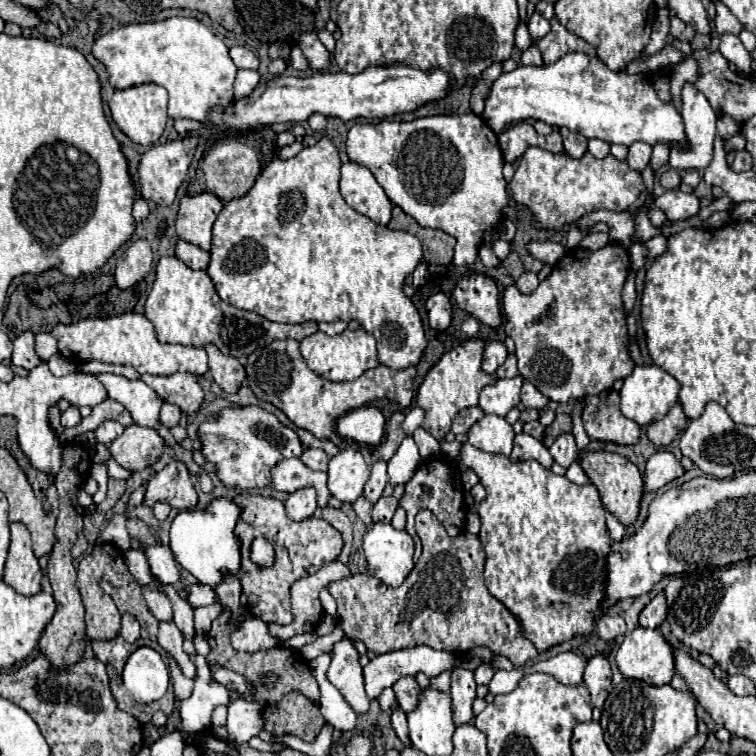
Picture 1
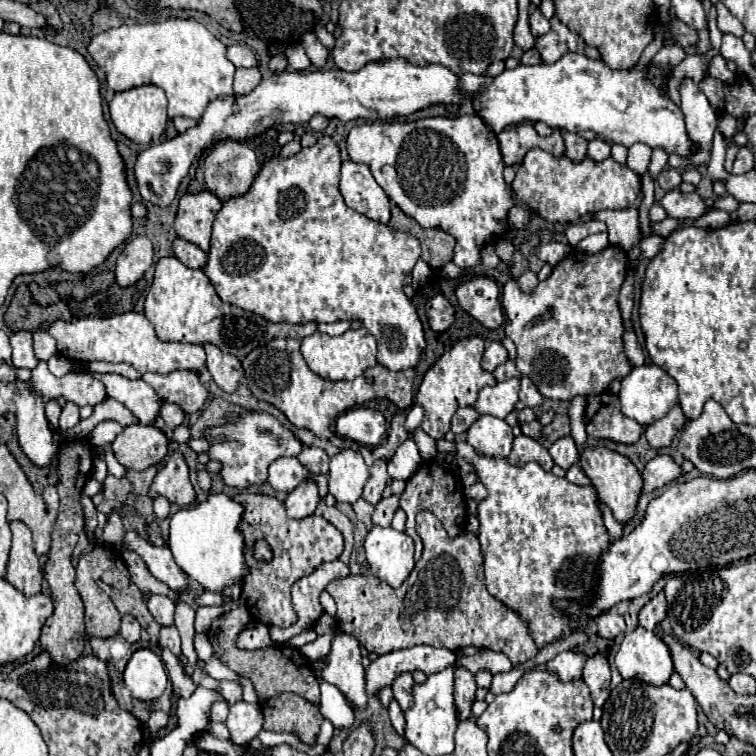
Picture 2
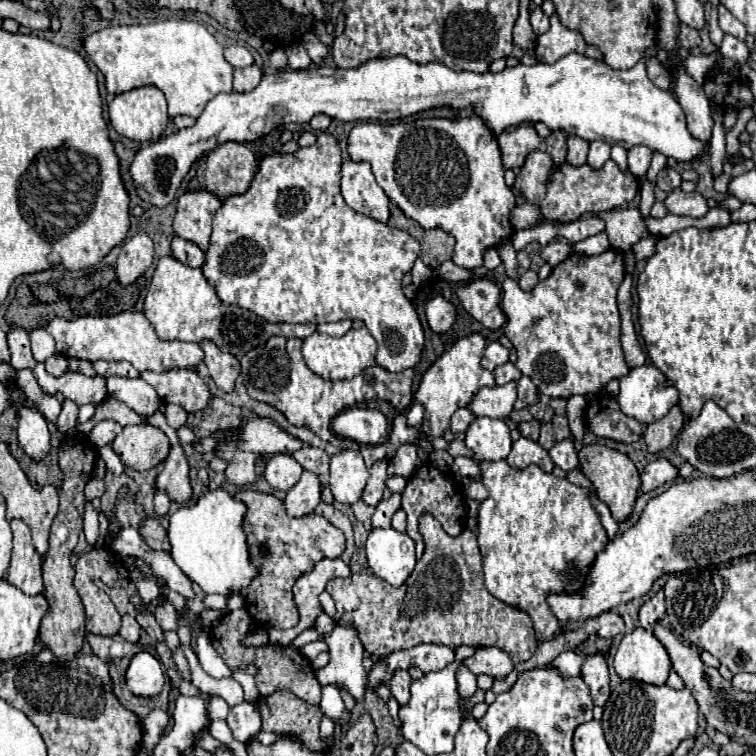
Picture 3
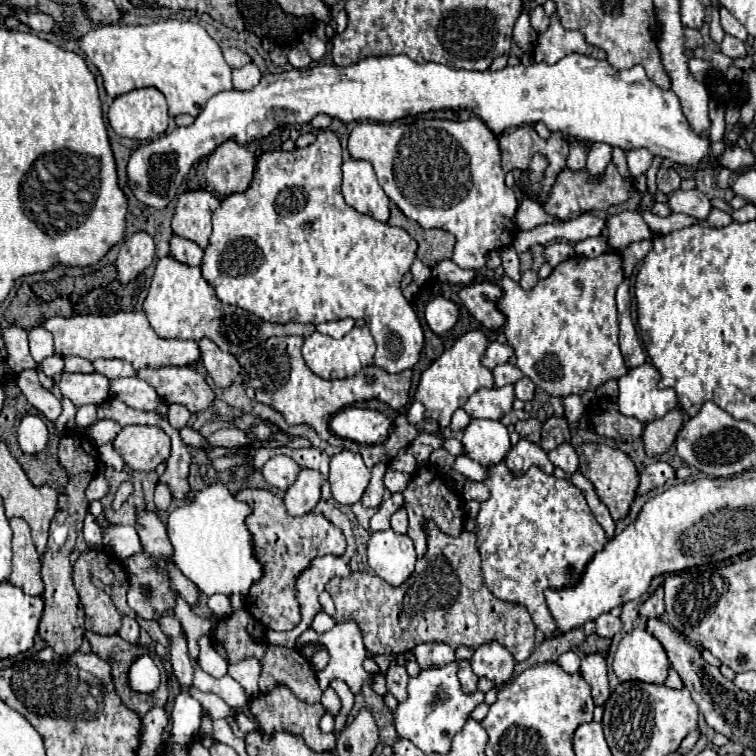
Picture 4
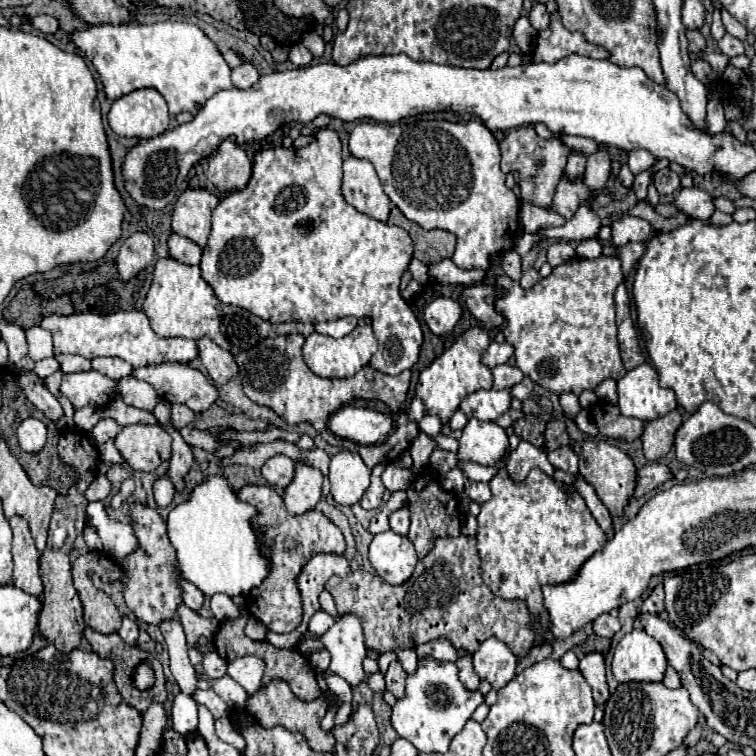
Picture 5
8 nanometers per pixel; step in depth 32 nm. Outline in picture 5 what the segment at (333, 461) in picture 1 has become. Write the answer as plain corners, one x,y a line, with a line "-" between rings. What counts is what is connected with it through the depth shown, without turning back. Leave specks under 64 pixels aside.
338,452
330,462
330,492
342,506
356,504
370,486
370,470
362,462
360,454

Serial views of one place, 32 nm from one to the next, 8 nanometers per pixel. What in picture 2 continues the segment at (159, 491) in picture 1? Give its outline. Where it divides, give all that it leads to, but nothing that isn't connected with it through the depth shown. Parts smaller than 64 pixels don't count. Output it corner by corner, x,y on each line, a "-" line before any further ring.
172,450
166,466
156,474
150,486
150,496
154,498
158,494
178,506
188,506
194,502
196,494
188,478
188,464
180,450

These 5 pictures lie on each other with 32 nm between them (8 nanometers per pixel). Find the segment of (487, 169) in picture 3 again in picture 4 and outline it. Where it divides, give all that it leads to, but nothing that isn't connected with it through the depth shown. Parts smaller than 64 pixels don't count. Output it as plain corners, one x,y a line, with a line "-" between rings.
472,116
464,122
450,120
416,120
410,124
378,124
358,122
348,140
350,156
356,160
368,160
374,166
380,186
386,196
404,212
406,218
418,222
422,228
440,228
456,236
456,248
452,262
460,268
486,268
486,258
492,250
504,250
512,246
520,228
514,222
518,200
516,194
506,188
504,172
500,168
498,138
488,126

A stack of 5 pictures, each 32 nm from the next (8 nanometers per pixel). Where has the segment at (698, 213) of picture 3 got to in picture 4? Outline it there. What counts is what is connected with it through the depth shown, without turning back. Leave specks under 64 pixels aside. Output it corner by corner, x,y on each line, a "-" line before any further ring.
698,188
694,190
676,190
670,200
668,200
672,212
684,212
688,216
694,216
696,220
706,220
712,204
708,200
708,196
704,192
700,192

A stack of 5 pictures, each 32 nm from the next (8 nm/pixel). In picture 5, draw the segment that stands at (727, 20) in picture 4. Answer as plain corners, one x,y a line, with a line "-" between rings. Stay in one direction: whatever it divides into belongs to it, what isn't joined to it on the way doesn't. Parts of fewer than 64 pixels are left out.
722,10
722,22
724,22
724,28
726,28
728,34
732,34
732,36
736,36
740,40
746,40
746,34
748,34
746,28
736,18
732,18
726,10

